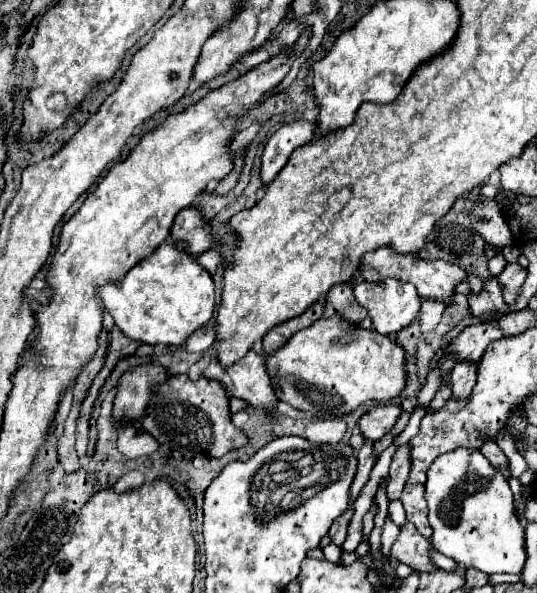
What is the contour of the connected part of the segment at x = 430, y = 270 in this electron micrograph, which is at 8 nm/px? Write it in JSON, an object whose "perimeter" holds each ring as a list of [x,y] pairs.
{"perimeter":[[[381,247],[381,249],[365,255],[365,259],[361,263],[361,275],[365,281],[375,281],[379,275],[379,277],[393,277],[393,279],[399,279],[405,283],[413,283],[417,289],[417,295],[421,299],[435,299],[435,301],[443,301],[445,305],[453,303],[453,297],[457,293],[455,287],[467,279],[465,269],[461,269],[453,263],[445,263],[441,259],[425,261],[415,255],[401,255],[401,253],[395,253],[391,247]]]}

